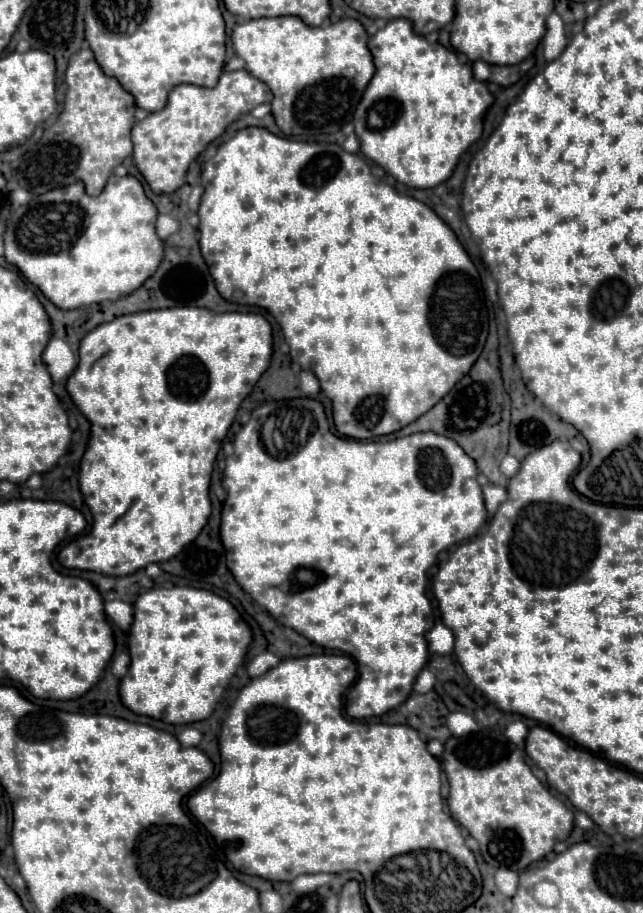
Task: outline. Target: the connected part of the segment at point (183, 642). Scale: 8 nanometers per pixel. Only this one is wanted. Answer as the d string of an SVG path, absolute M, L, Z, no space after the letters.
M190 586L148 590L134 602L132 662L120 682L122 702L136 714L168 724L204 720L244 662L250 642L252 628L226 598Z

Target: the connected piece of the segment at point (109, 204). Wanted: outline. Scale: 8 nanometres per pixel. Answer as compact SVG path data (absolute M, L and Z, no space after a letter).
M110 176L100 196L88 196L84 184L74 182L66 188L50 190L12 212L4 232L4 256L58 308L68 310L102 300L118 300L120 296L140 288L164 258L164 242L156 234L156 216L156 206L146 196L142 182L134 176Z

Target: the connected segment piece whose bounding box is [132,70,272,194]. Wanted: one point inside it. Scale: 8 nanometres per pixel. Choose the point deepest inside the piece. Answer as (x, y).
(165, 143)

